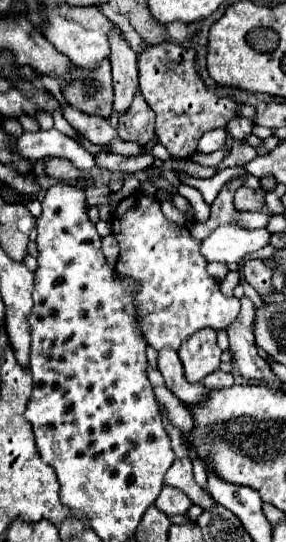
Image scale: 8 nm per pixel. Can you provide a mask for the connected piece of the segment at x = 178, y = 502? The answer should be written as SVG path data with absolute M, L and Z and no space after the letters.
M163 487L159 499L155 501L155 507L159 511L163 511L165 515L185 515L185 511L193 505L191 499L187 499L187 495L175 487Z

